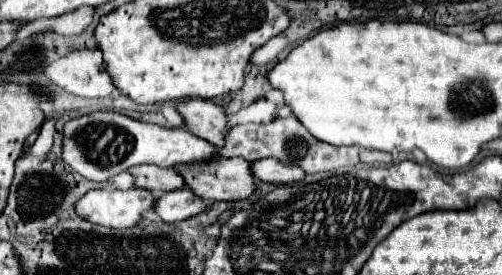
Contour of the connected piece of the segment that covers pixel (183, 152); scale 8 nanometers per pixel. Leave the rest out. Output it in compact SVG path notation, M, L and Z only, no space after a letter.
M92 112L74 120L68 120L62 128L62 160L74 168L80 176L96 182L104 182L114 174L120 174L136 164L154 164L160 168L176 164L194 164L212 160L216 146L200 140L198 136L180 128L162 128L158 124L140 122L118 112Z

